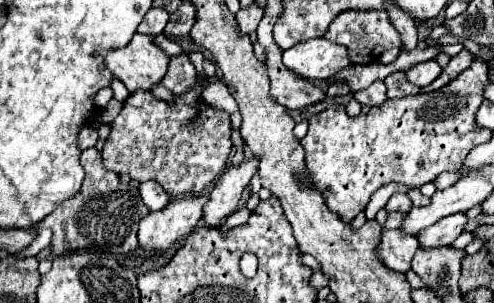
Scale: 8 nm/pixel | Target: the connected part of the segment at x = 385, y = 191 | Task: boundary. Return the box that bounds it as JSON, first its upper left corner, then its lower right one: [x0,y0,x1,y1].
[365,183,407,219]

